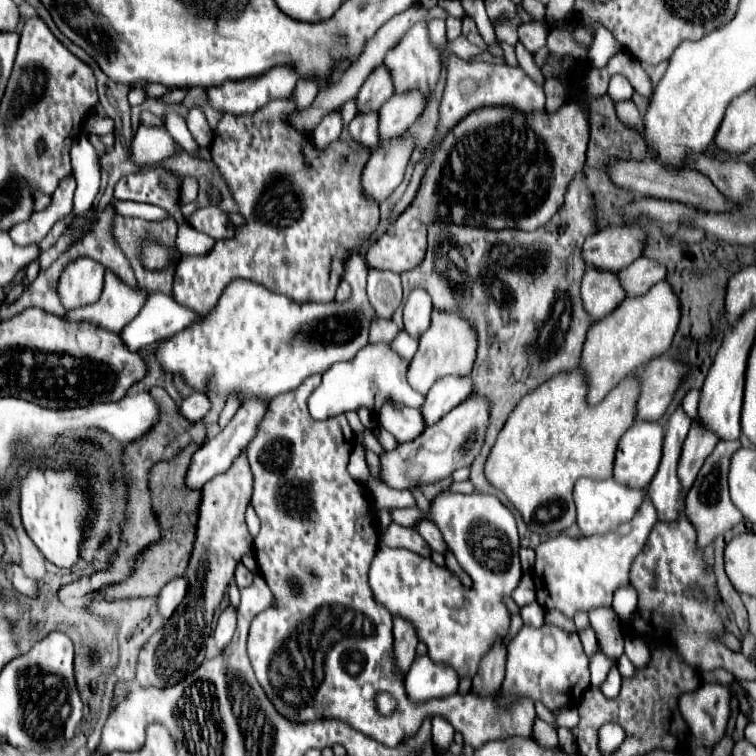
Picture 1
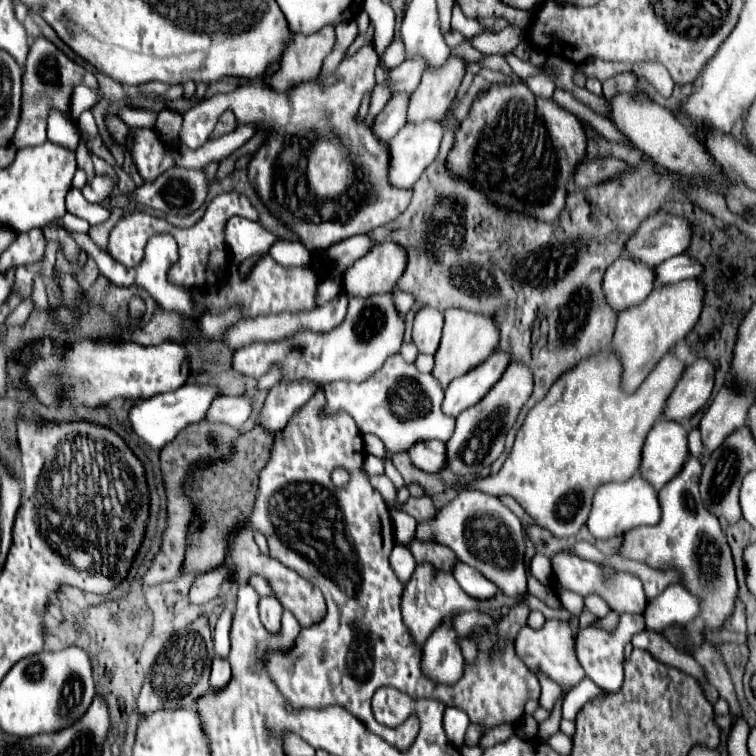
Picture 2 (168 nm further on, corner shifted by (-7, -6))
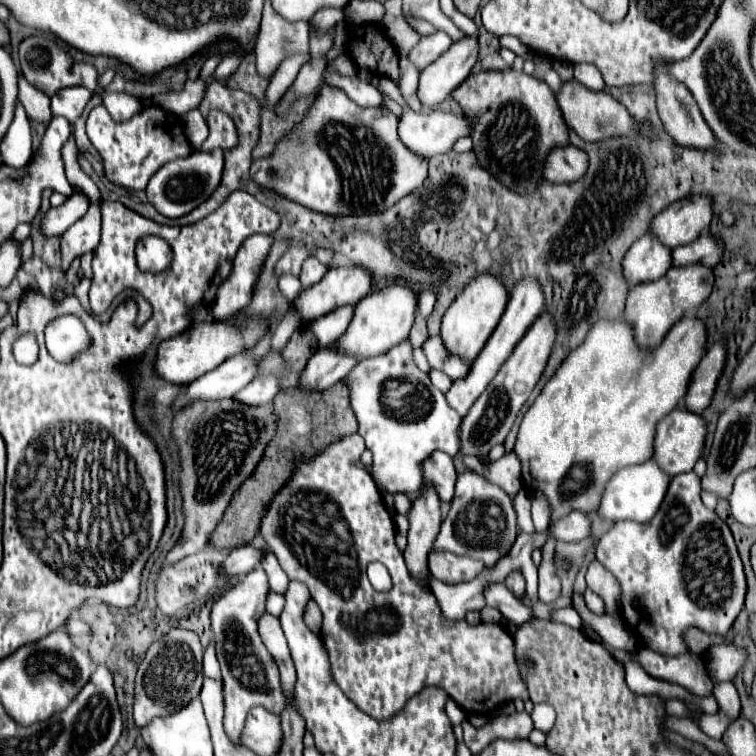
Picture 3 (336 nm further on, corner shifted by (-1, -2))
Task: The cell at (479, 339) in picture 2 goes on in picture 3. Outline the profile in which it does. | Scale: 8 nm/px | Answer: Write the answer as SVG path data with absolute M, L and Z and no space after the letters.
M482 274L476 276L458 296L456 300L450 304L450 308L446 310L446 314L442 316L442 328L440 328L440 338L446 346L446 350L452 356L458 356L460 360L472 362L482 346L486 344L486 340L490 338L490 334L494 332L494 328L500 322L500 316L504 314L508 302L508 294L506 288L502 286L502 282L490 274Z

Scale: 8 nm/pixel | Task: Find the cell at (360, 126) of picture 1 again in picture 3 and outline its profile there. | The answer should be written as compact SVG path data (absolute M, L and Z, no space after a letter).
M400 58L400 80L398 80L398 90L402 98L410 98L416 92L418 86L418 70L408 62L408 58Z

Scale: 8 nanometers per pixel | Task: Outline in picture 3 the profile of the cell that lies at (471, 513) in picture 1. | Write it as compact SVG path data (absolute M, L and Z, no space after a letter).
M466 472L458 476L454 500L446 520L442 522L436 548L468 556L472 560L482 560L484 568L492 568L502 556L506 556L506 552L510 552L514 540L516 540L516 512L508 494L502 492L498 486L490 484L488 480L484 480L482 476L478 476L476 472Z

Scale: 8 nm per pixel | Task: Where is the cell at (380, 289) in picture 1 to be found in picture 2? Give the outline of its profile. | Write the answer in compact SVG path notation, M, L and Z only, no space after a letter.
M406 292L396 294L396 296L394 296L394 304L396 304L396 310L398 310L402 316L406 316L406 314L412 310L412 306L414 306L414 296L412 296L412 294L406 294Z

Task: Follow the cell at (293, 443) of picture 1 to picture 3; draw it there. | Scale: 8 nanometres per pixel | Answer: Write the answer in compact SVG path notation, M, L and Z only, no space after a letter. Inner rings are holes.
M358 432L342 436L326 450L306 460L304 456L292 462L292 476L276 492L260 522L260 536L276 554L282 570L290 580L308 586L310 596L318 602L324 620L320 640L328 650L330 670L340 690L374 720L394 718L414 694L428 684L444 688L448 696L466 712L492 714L502 702L520 696L528 700L526 682L518 670L514 638L500 624L470 626L464 620L446 624L440 616L434 594L416 582L404 564L402 552L394 542L394 522L368 470L360 464L364 442ZM370 562L382 562L392 576L394 588L390 592L376 592L366 576Z

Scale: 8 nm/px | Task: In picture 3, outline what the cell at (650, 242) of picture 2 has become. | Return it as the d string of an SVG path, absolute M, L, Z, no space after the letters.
M704 196L692 200L682 198L666 206L650 224L648 234L662 240L662 244L676 248L694 242L702 230L710 226L712 202Z

